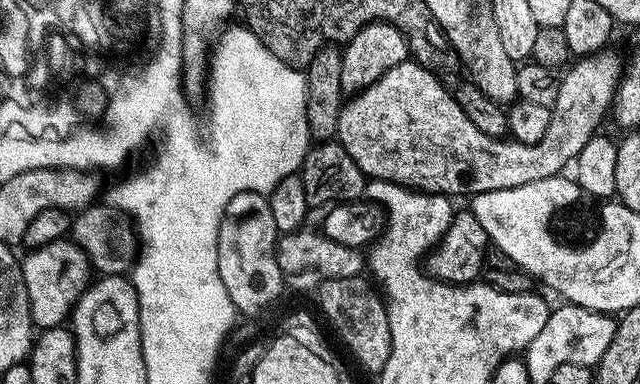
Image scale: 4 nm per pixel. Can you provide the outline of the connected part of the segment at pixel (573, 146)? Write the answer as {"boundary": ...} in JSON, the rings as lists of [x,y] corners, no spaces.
{"boundary":[[[606,55],[575,59],[561,73],[560,90],[552,106],[548,130],[544,130],[544,138],[535,144],[522,144],[513,138],[495,138],[484,134],[484,130],[468,122],[468,114],[460,110],[453,91],[449,87],[445,88],[435,73],[413,58],[392,66],[392,70],[372,82],[372,86],[351,95],[343,103],[336,140],[344,146],[344,150],[348,150],[348,154],[352,154],[352,162],[356,162],[356,166],[360,166],[360,170],[370,180],[391,180],[411,190],[433,192],[451,198],[457,198],[458,195],[469,198],[488,190],[508,190],[512,186],[540,182],[540,178],[560,176],[573,165],[580,150],[584,150],[584,145],[588,143],[588,138],[599,131],[602,118],[611,111],[624,71],[624,60],[623,57],[621,60],[618,56]]]}

